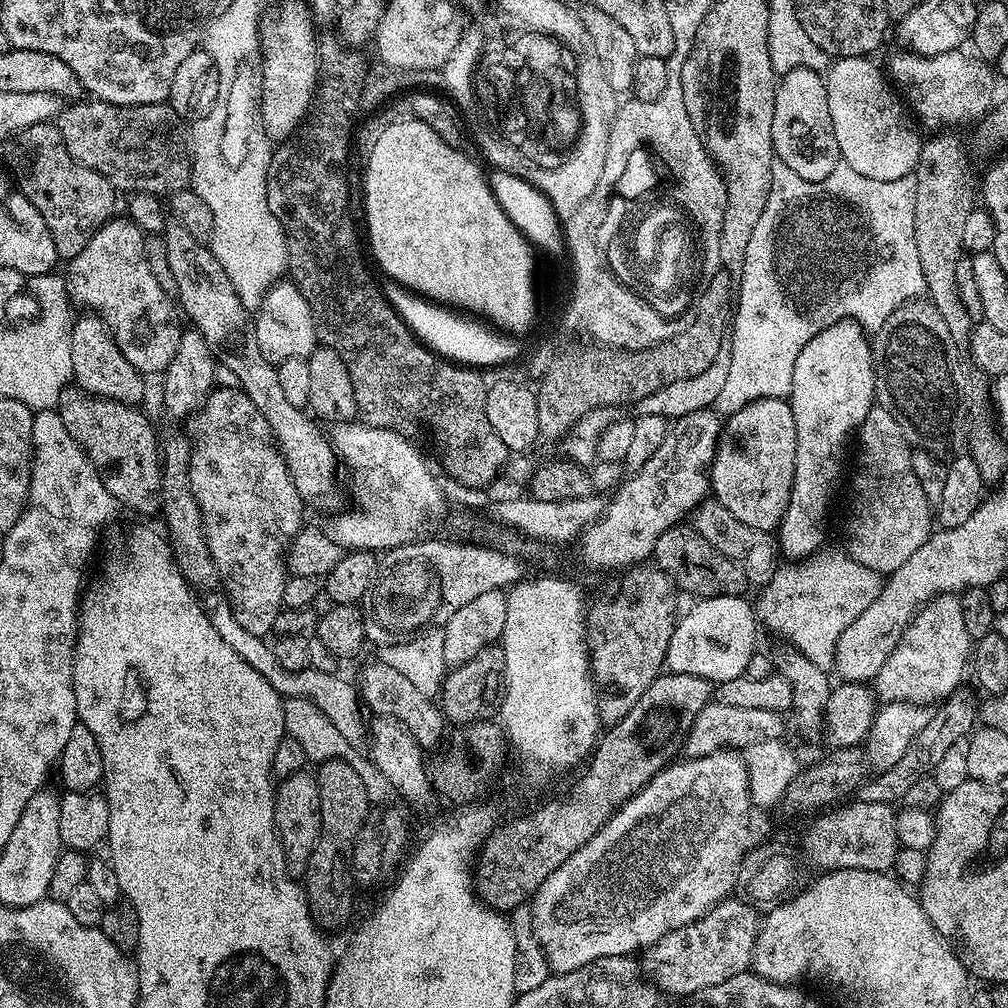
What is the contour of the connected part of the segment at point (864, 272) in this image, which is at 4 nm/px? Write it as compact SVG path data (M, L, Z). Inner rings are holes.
M773 159L770 194L766 198L766 210L762 210L762 218L758 218L758 226L754 226L754 234L750 234L750 242L746 246L744 255L742 274L738 281L738 295L734 300L734 315L730 320L730 347L732 350L730 375L727 376L726 387L723 388L722 394L718 394L714 405L715 411L721 417L729 417L733 412L742 410L742 406L755 400L765 400L766 398L783 400L791 397L794 362L798 362L798 354L802 354L802 346L806 346L806 342L810 342L810 338L822 334L822 330L834 326L840 320L851 320L859 324L865 333L875 334L886 322L886 318L890 318L890 314L894 314L894 310L898 306L902 306L907 300L919 300L925 295L922 265L918 263L918 245L914 242L914 216L908 216L908 212L900 212L900 216L896 216L896 204L892 204L892 200L888 200L888 192L884 192L884 212L880 212L880 216L876 216L876 220L872 220L872 216L868 216L868 212L864 212L864 208L860 208L860 204L856 204L856 200L848 200L848 196L880 196L880 192L884 192L884 188L880 188L880 182L874 178L856 176L854 179L853 173L840 170L824 180L810 182L806 178L798 178L798 174L794 174L794 170L790 170L790 166L786 166L778 159Z

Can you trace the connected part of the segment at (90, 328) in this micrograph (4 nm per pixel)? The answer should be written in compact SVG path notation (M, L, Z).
M80 315L73 319L70 334L70 362L75 387L92 396L105 396L107 400L117 400L133 406L143 405L145 377L137 368L130 366L130 362L126 362L126 354L118 350L111 330L99 316Z

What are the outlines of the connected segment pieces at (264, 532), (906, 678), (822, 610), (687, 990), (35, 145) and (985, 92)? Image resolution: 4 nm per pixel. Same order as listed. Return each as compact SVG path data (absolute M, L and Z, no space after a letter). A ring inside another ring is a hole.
M217 387L208 396L204 407L200 409L198 413L198 419L200 419L200 421L196 424L192 461L188 467L188 473L190 474L192 493L198 502L198 510L202 510L202 526L204 527L206 546L210 550L210 558L214 558L216 572L220 575L220 584L222 588L228 591L228 593L226 593L226 599L228 605L234 610L234 618L238 618L239 624L246 630L250 630L250 634L267 637L269 635L268 631L271 633L273 629L275 629L276 619L278 618L280 609L284 607L284 603L282 602L282 590L284 589L286 579L286 553L289 544L291 544L293 538L300 533L301 527L305 523L304 508L306 509L306 504L305 501L300 499L298 490L294 486L294 482L288 473L288 468L284 464L284 459L280 457L279 451L268 441L270 433L268 431L266 418L262 418L262 414L258 414L258 406L254 406L254 402L250 402L250 398L246 398L246 394L241 392L239 387L231 387L232 388Z
M959 595L935 596L906 626L898 646L894 646L890 658L878 670L874 691L884 702L908 700L925 706L933 705L934 700L943 702L964 682L973 647L974 641L966 634Z
M824 548L801 561L786 562L777 567L770 582L761 587L758 600L754 602L756 619L763 627L765 625L770 631L786 638L791 647L799 650L822 671L827 671L835 665L837 642L842 631L874 602L883 588L883 581L881 573L854 562L847 551Z
M739 898L719 900L701 920L690 922L643 949L642 967L647 979L661 993L672 996L692 996L695 992L707 993L708 989L734 978L734 974L749 971L756 945L756 931L761 917L757 909Z
M55 123L35 124L26 130L16 132L3 141L2 148L4 148L4 160L8 163L6 168L15 187L19 188L20 193L32 203L34 210L38 210L38 214L42 214L42 218L50 230L50 238L54 238L57 257L69 261L78 254L82 254L86 242L90 242L90 238L94 238L96 231L106 221L113 219L115 212L112 211L115 210L116 199L118 199L116 189L110 186L110 182L106 182L106 178L102 178L102 174L98 174L94 170L82 166L74 158L70 158L70 150L66 150L66 146L62 142L62 134L56 129Z
M956 49L934 56L919 56L906 50L897 53L888 65L891 81L923 127L956 128L958 124L981 119L991 109L993 71L981 61L972 62L965 51Z

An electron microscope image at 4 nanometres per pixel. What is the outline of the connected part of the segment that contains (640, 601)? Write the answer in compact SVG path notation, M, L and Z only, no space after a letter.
M645 562L629 566L617 576L620 577L586 608L588 662L592 666L592 675L601 689L609 688L612 691L600 701L600 719L608 726L622 719L632 709L634 702L638 702L638 698L642 698L642 694L646 694L646 690L661 676L665 667L666 650L670 646L670 638L674 634L678 619L678 589L662 569Z

